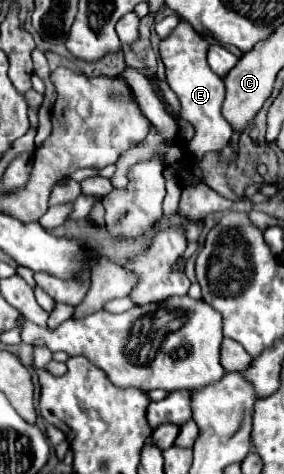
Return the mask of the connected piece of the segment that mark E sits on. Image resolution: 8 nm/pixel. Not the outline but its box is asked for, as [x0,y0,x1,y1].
[160,22,232,160]

